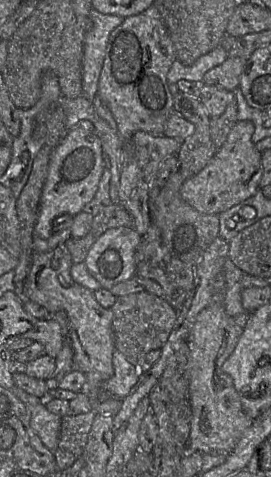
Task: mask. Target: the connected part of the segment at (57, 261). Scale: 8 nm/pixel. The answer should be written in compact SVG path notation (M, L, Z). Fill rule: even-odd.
M65 245L47 252L34 252L28 281L30 300L42 305L51 313L64 313L68 328L68 341L74 351L74 364L86 376L88 396L94 403L94 411L115 415L122 400L107 396L102 385L114 374L113 354L116 350L113 331L113 312L102 307L90 289L75 282L71 276L71 254Z

